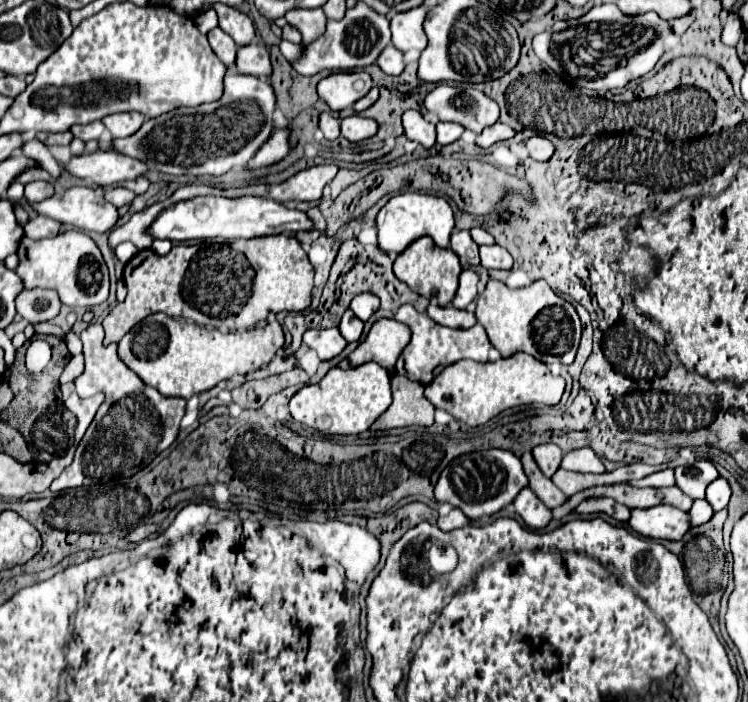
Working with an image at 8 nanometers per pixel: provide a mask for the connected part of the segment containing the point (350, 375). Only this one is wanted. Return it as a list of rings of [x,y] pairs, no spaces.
[[[361,364],[357,368],[341,370],[331,368],[327,376],[319,384],[309,384],[301,388],[289,402],[291,416],[313,430],[323,434],[361,434],[369,430],[369,426],[389,408],[391,404],[391,388],[389,388],[389,372],[379,364]]]

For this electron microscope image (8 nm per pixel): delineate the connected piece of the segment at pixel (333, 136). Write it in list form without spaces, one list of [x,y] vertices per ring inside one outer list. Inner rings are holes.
[[[327,112],[321,114],[319,128],[321,128],[321,132],[327,140],[337,140],[339,134],[341,134],[341,122],[337,118],[333,118],[331,114],[327,114]]]

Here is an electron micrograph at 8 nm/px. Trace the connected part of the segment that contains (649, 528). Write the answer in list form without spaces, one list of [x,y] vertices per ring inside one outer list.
[[[669,504],[653,508],[633,508],[629,526],[647,538],[659,540],[681,540],[689,530],[689,516]]]

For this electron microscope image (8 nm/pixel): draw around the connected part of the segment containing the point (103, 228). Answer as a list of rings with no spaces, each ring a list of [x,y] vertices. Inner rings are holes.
[[[87,186],[59,190],[49,200],[29,202],[29,206],[41,216],[87,232],[107,232],[119,218],[117,208],[105,202],[103,194]]]

